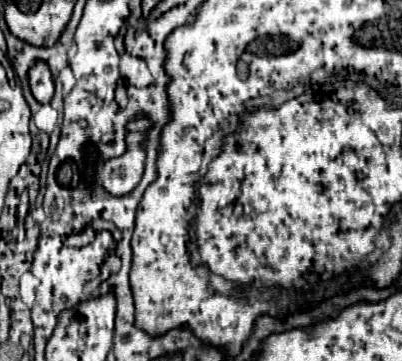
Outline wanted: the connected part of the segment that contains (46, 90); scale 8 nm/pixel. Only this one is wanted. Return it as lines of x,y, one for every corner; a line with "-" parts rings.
33,84
31,92
33,92
33,96
35,96
37,102
49,104
51,98
53,98
53,84

